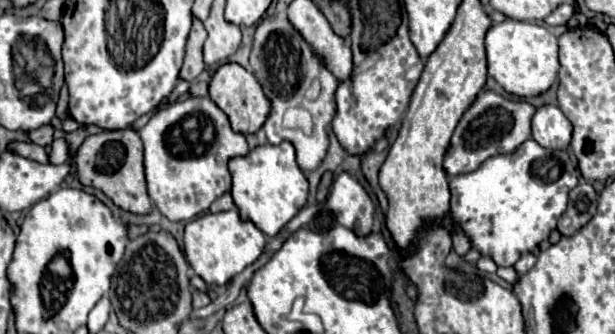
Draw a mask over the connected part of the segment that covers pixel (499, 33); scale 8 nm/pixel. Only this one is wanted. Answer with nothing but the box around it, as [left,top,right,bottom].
[486,19,560,97]

